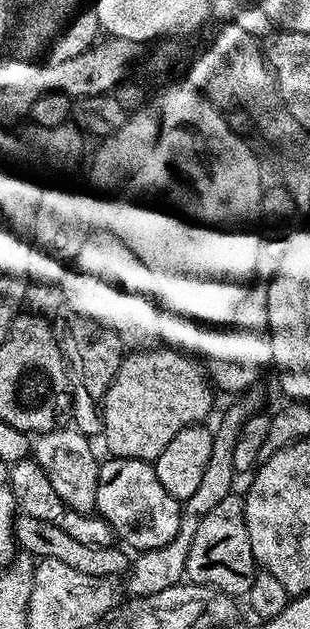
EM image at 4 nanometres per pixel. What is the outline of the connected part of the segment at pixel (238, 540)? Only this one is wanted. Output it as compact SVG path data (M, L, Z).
M230 494L200 523L187 556L185 576L190 584L218 588L231 597L241 598L251 590L251 582L258 571L259 565L251 550L251 534L247 534L244 499Z

